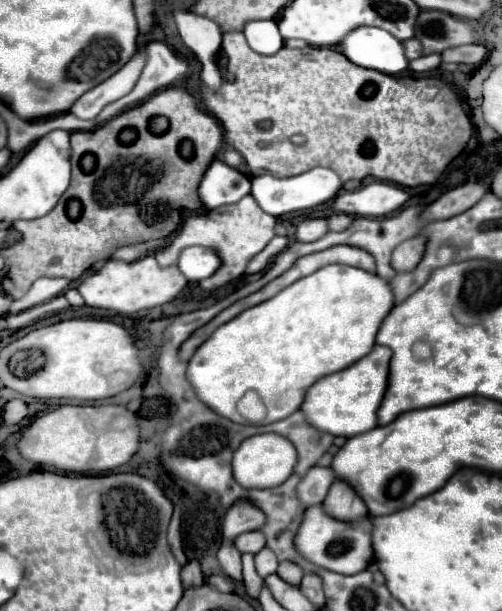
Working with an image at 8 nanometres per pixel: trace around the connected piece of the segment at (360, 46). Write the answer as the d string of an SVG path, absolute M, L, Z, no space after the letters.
M362 27L340 43L342 53L356 65L398 75L408 69L408 57L400 39L378 27Z

